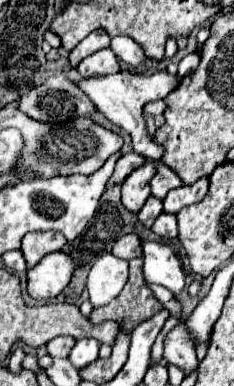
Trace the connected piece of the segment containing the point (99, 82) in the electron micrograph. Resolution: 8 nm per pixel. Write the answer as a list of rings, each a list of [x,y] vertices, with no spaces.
[[[116,72],[116,74],[106,74],[106,78],[82,78],[78,82],[80,90],[90,96],[90,100],[96,104],[96,108],[116,126],[126,130],[132,136],[132,146],[134,152],[158,160],[162,156],[162,146],[158,146],[148,134],[146,134],[146,122],[142,118],[142,106],[152,100],[162,100],[168,96],[168,92],[174,88],[176,76],[170,76],[168,72],[156,72],[152,76],[138,76],[130,72]]]

